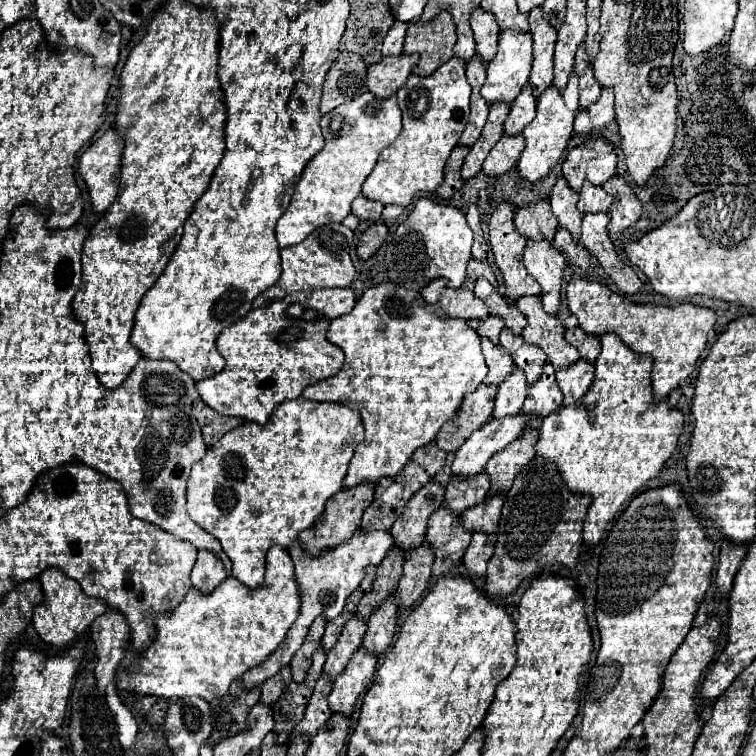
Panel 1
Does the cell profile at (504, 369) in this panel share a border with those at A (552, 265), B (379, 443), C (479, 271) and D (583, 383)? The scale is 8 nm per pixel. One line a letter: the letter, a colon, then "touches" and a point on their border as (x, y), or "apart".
A: apart
B: touches (484, 359)
C: apart
D: apart

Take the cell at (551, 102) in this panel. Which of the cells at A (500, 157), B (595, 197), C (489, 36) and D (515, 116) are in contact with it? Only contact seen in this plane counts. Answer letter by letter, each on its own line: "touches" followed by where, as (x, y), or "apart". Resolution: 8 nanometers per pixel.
A: touches (523, 149)
B: apart
C: apart
D: touches (532, 119)

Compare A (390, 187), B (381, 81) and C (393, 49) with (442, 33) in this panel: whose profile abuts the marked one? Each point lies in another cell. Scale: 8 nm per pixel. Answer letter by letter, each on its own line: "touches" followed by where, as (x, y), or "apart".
A: touches (434, 71)
B: touches (418, 59)
C: touches (404, 38)

